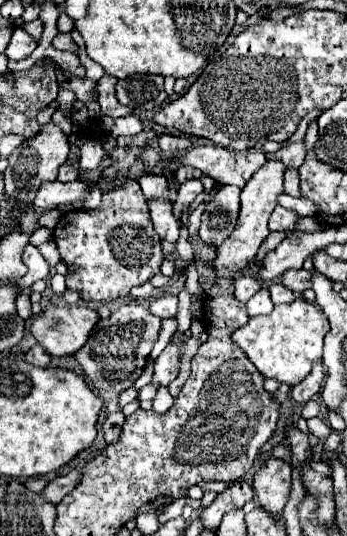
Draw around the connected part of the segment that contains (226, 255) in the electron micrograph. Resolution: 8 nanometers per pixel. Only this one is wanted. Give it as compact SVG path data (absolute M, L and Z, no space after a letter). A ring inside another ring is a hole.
M267 161L253 177L251 181L245 185L243 193L241 193L241 211L239 211L239 219L237 225L233 229L233 233L223 241L223 245L217 249L217 259L213 263L215 269L215 279L213 283L221 289L225 289L227 293L235 291L235 279L247 269L249 261L253 259L253 255L257 253L261 241L269 235L267 229L267 221L271 211L277 205L277 195L283 193L283 173L285 173L285 165L281 161Z

